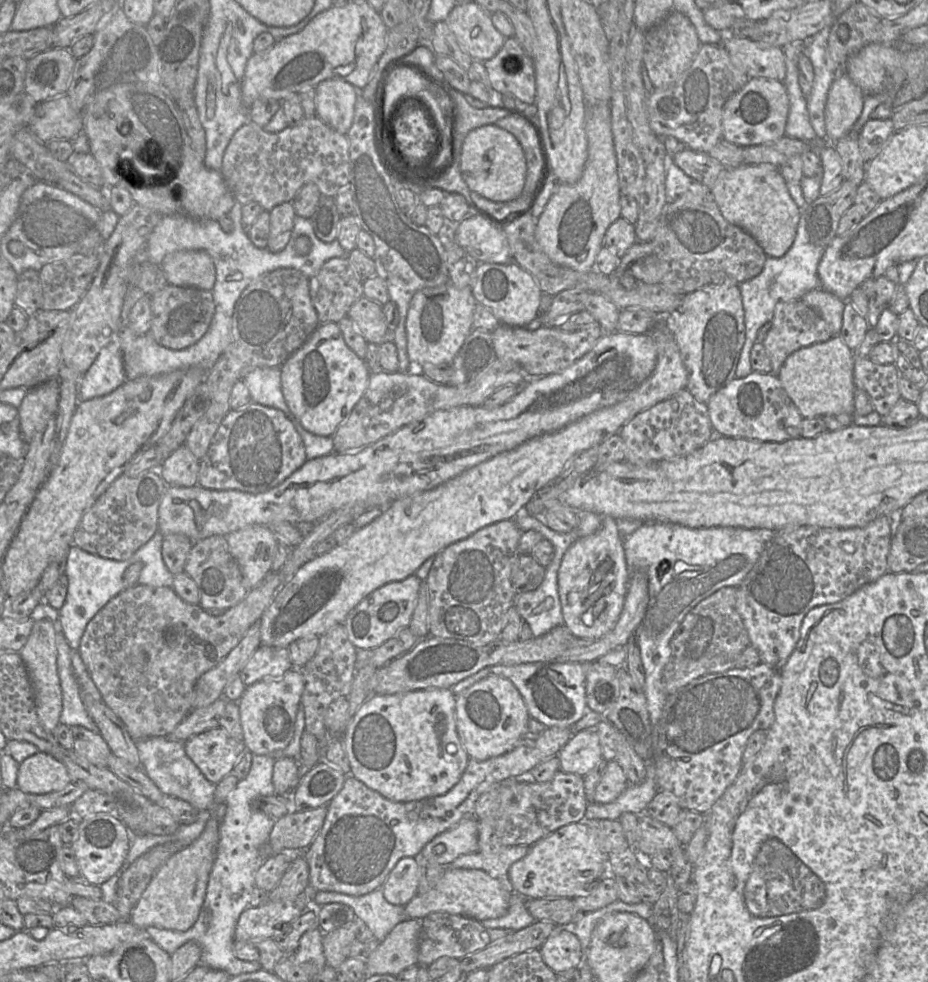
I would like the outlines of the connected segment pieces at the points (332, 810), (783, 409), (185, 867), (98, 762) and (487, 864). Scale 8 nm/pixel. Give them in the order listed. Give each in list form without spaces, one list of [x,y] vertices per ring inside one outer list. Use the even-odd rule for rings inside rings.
[[[547,727],[538,734],[529,734],[512,750],[487,760],[470,758],[458,783],[443,795],[409,802],[395,802],[348,775],[340,792],[328,803],[324,824],[309,847],[304,850],[309,866],[309,884],[314,891],[332,891],[351,896],[368,894],[382,887],[389,873],[404,857],[419,857],[424,846],[438,834],[457,825],[465,816],[474,815],[479,797],[493,784],[520,776],[544,760],[556,755],[572,737],[568,727]]]
[[[752,371],[743,378],[735,377],[709,399],[707,406],[715,434],[721,436],[775,442],[801,436],[803,417],[777,374]]]
[[[209,816],[200,836],[172,855],[156,871],[138,902],[130,921],[140,929],[157,927],[186,931],[196,922],[205,899],[208,877],[212,869],[219,840],[219,823]]]
[[[71,726],[73,751],[98,768],[107,768],[107,761],[112,754],[108,744],[100,735],[82,726]]]
[[[515,845],[502,848],[493,854],[483,854],[477,851],[459,856],[450,866],[459,869],[483,870],[492,878],[497,879],[503,889],[514,892],[508,875],[509,868],[513,863],[522,859],[529,849],[530,846],[527,845]]]

